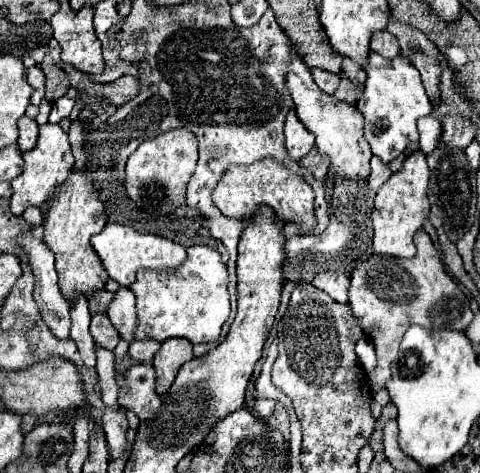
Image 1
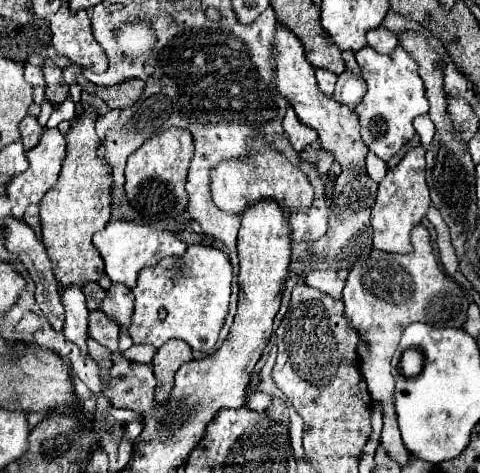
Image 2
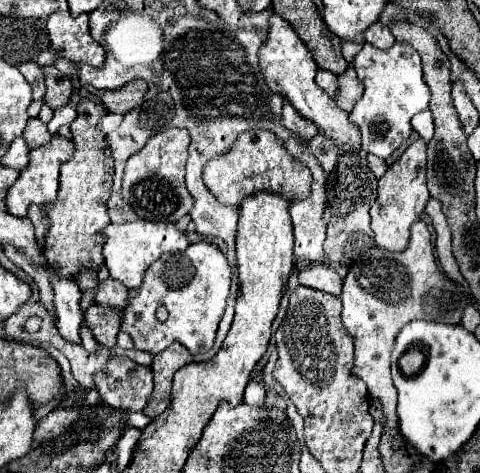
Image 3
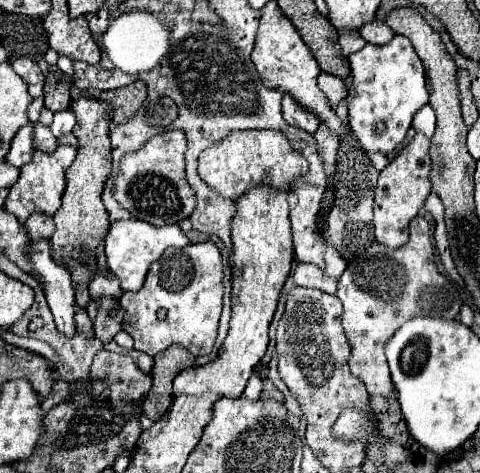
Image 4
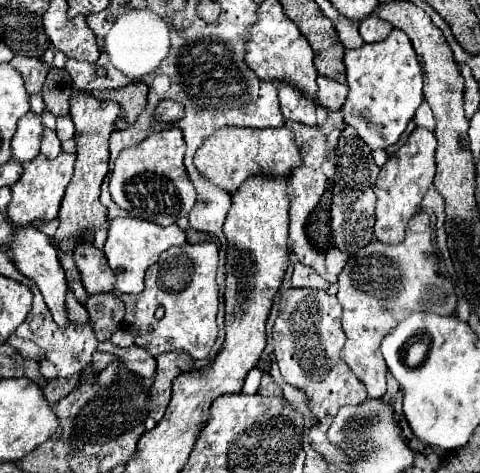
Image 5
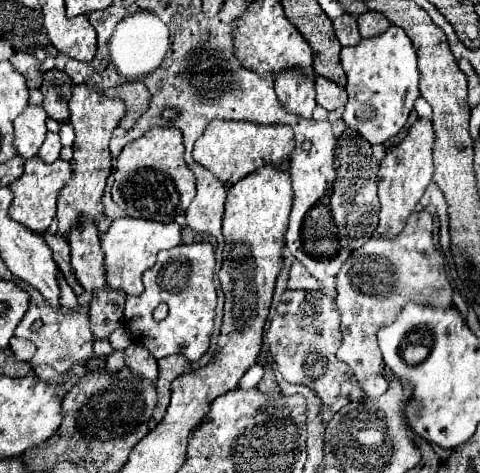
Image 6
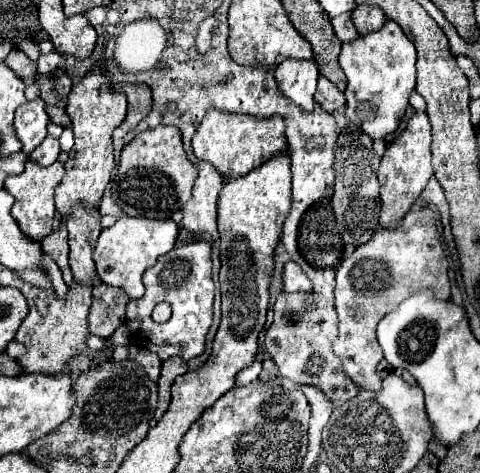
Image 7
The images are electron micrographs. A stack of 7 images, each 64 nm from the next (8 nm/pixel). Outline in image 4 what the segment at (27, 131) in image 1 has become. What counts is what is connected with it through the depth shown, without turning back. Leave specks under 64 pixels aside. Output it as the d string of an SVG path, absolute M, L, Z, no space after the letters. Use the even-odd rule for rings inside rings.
M34 122L34 132L32 134L34 134L34 148L44 150L44 152L54 152L56 150L58 142L56 142L56 138L50 132L48 126L44 126L40 122Z

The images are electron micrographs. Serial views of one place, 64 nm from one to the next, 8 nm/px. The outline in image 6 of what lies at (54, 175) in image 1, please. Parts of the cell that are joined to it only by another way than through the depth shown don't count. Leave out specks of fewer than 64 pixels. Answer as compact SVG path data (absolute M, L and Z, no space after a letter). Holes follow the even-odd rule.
M34 156L30 160L24 162L24 174L10 184L10 190L14 192L14 200L10 204L10 218L24 224L26 228L34 230L34 232L46 232L46 228L50 226L50 222L56 216L56 198L60 194L60 190L64 188L64 184L70 180L72 176L72 164L66 160L56 160L52 164L42 162L42 158Z

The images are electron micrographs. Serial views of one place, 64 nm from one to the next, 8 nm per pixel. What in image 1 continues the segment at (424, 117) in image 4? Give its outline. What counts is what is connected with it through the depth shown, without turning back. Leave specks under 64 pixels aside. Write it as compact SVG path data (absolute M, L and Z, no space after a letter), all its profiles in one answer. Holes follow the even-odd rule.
M436 116L420 118L418 132L420 132L420 150L424 154L430 154L436 148L438 140L440 140L440 134L442 134L442 122L440 122L440 118L436 118Z

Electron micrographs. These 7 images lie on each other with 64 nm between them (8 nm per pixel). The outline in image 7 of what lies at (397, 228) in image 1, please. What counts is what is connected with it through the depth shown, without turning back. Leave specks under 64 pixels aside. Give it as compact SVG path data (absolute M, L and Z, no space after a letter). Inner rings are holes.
M416 112L414 118L410 118L408 128L398 136L388 148L386 154L382 156L380 170L378 170L378 180L380 180L380 202L382 202L382 212L380 212L380 226L394 230L402 218L408 214L410 206L416 202L420 192L426 188L428 180L434 176L432 162L430 162L430 142L432 142L432 132L430 132L430 122L424 112Z

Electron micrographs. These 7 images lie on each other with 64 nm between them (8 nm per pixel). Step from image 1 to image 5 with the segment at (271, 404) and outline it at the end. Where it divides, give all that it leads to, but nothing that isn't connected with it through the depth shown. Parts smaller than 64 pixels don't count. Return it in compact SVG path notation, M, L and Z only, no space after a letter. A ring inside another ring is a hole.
M252 368L250 374L248 374L248 378L246 378L246 382L244 382L242 392L244 394L256 394L258 392L258 386L260 386L260 378L262 378L262 370Z

